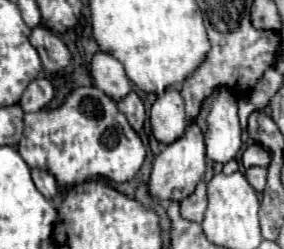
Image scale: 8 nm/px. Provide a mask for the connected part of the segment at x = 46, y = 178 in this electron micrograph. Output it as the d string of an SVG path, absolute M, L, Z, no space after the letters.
M32 168L32 180L36 184L36 188L46 196L46 198L54 198L56 196L56 180L48 170L42 168Z

